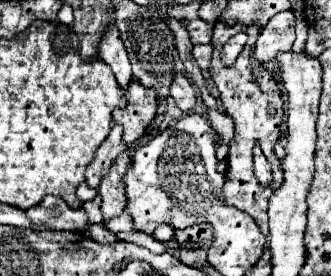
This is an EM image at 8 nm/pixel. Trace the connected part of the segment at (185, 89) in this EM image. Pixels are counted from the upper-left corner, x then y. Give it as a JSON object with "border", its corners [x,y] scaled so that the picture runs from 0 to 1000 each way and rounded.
{"border":[[[532,264],[532,286],[526,286],[526,301],[520,301],[520,359],[532,366],[532,380],[556,402],[556,409],[568,409],[568,402],[580,402],[580,388],[592,380],[592,322],[586,322],[586,308],[556,279],[556,272],[544,272],[544,264]]]}

